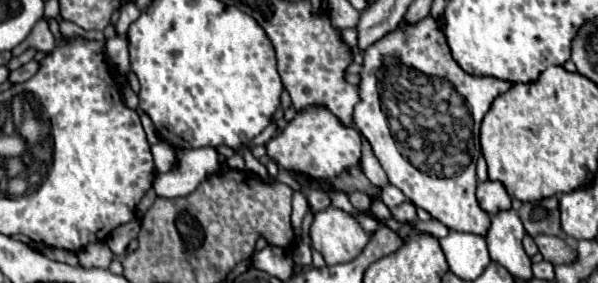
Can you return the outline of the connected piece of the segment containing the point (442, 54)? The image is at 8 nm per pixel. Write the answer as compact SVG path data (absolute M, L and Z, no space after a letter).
M426 17L424 21L420 21L418 25L414 27L406 27L404 23L394 31L394 33L388 33L384 39L376 41L374 45L370 45L366 51L364 51L364 63L362 63L362 83L360 83L360 103L354 107L354 123L356 123L356 129L370 141L372 149L374 149L374 155L378 157L382 169L386 171L388 175L388 181L398 187L408 199L414 201L414 205L422 207L424 211L428 211L434 219L442 221L448 229L454 229L454 231L468 231L468 233L476 233L476 235L482 235L486 237L488 229L490 229L490 215L478 205L478 199L476 199L476 159L480 155L480 145L478 145L478 139L480 139L480 123L482 123L482 117L486 115L486 111L490 109L492 101L506 93L512 85L508 81L500 81L500 79L494 79L494 77L470 77L468 73L464 73L456 63L454 59L450 57L450 49L446 45L446 39L444 39L444 33L442 29L438 29L436 21L432 17Z

